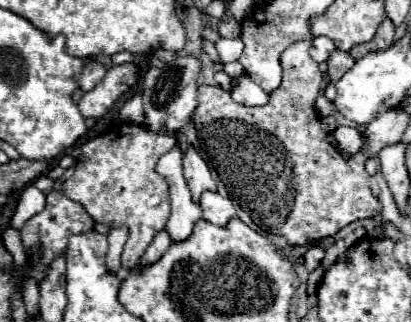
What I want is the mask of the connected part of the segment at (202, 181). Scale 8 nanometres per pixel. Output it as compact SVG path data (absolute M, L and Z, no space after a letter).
M189 147L183 155L183 175L191 189L193 201L199 201L203 191L217 191L217 183L213 181L207 163L201 159L195 147Z

